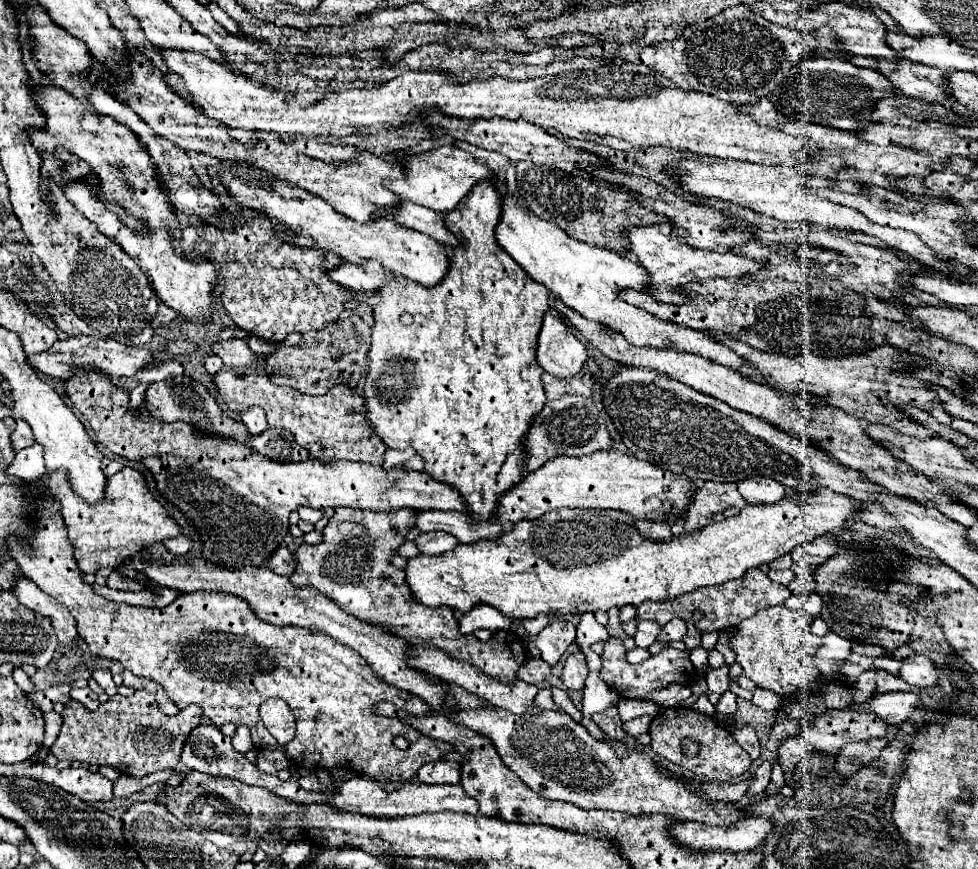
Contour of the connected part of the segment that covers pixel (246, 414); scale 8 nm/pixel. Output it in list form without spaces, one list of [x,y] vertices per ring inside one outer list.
[[[250,407],[246,411],[240,413],[240,421],[246,425],[248,433],[252,437],[260,435],[264,429],[266,429],[266,417],[264,417],[264,411],[262,409],[256,409],[256,407]]]

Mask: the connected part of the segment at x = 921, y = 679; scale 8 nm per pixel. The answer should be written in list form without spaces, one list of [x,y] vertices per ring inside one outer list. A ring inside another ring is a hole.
[[[914,655],[902,661],[900,677],[916,689],[926,689],[938,685],[938,675],[934,663],[924,655]]]

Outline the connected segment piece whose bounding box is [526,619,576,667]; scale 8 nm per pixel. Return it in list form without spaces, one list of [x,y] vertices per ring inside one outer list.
[[[568,619],[552,621],[538,637],[526,635],[526,639],[542,651],[542,659],[550,667],[554,667],[560,661],[566,649],[574,643],[574,637],[576,637],[576,627]]]

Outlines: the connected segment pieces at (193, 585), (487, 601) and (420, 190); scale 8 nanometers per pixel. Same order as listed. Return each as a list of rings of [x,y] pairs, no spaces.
[[[188,553],[164,569],[148,569],[148,579],[154,581],[156,585],[164,585],[164,587],[176,589],[180,593],[218,591],[218,593],[236,595],[236,597],[244,599],[250,605],[252,613],[256,613],[266,623],[294,625],[294,627],[304,627],[304,629],[312,629],[312,631],[322,631],[322,633],[330,635],[332,639],[336,639],[338,643],[348,645],[354,651],[358,651],[370,663],[372,671],[376,671],[378,677],[382,677],[390,685],[422,697],[434,709],[444,709],[444,705],[440,705],[440,697],[444,697],[444,685],[428,685],[428,681],[424,681],[424,673],[420,673],[416,669],[408,669],[406,639],[384,633],[380,627],[372,627],[370,623],[364,623],[364,621],[344,613],[342,609],[336,607],[334,601],[328,601],[328,597],[316,593],[316,589],[296,589],[288,579],[272,573],[268,567],[236,569],[236,571],[222,569],[220,571],[220,569],[214,569],[212,565],[208,565],[200,555],[192,557]]]
[[[820,489],[820,493],[806,497],[788,495],[776,505],[746,505],[736,517],[728,517],[722,523],[710,523],[698,533],[680,535],[664,545],[650,543],[636,533],[632,517],[628,513],[616,513],[610,509],[556,509],[548,511],[536,521],[520,521],[508,533],[498,539],[480,539],[476,543],[458,545],[442,555],[418,555],[406,561],[406,585],[414,601],[426,607],[450,607],[460,613],[472,611],[476,605],[490,605],[510,619],[532,619],[538,615],[580,615],[620,609],[624,605],[640,605],[642,601],[668,601],[698,587],[720,585],[732,579],[740,579],[748,569],[770,563],[796,545],[808,543],[814,537],[834,533],[842,529],[856,513],[856,501]]]
[[[444,145],[436,151],[428,151],[426,155],[414,155],[404,161],[406,177],[400,181],[388,181],[388,189],[396,193],[400,199],[412,201],[416,205],[428,207],[438,213],[448,213],[456,209],[456,205],[462,201],[462,197],[482,179],[492,179],[492,171],[486,167],[486,163],[472,157],[472,153],[466,153],[454,145]]]

